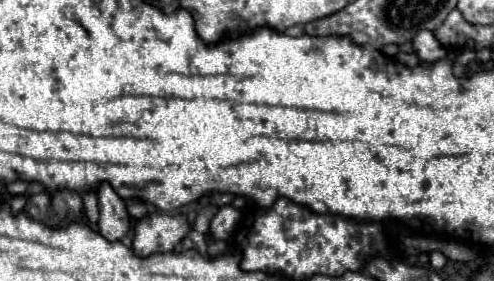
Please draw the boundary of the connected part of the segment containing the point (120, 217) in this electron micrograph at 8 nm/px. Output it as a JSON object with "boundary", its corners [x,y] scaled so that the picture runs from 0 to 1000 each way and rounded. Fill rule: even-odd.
{"boundary":[[[211,644],[198,665],[198,815],[219,858],[243,858],[263,815],[263,765],[251,708]]]}

